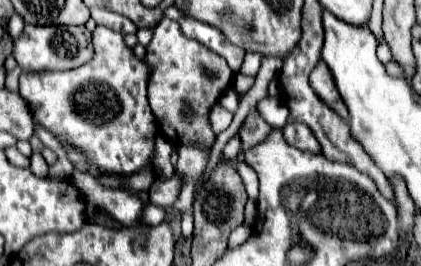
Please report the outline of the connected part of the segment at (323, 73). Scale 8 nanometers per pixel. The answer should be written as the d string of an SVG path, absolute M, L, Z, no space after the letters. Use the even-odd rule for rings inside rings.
M322 60L316 64L316 68L310 74L310 86L320 96L320 100L324 100L326 106L330 106L340 118L344 118L348 122L348 110L336 90L336 84L334 84L334 78L332 78L328 66Z

